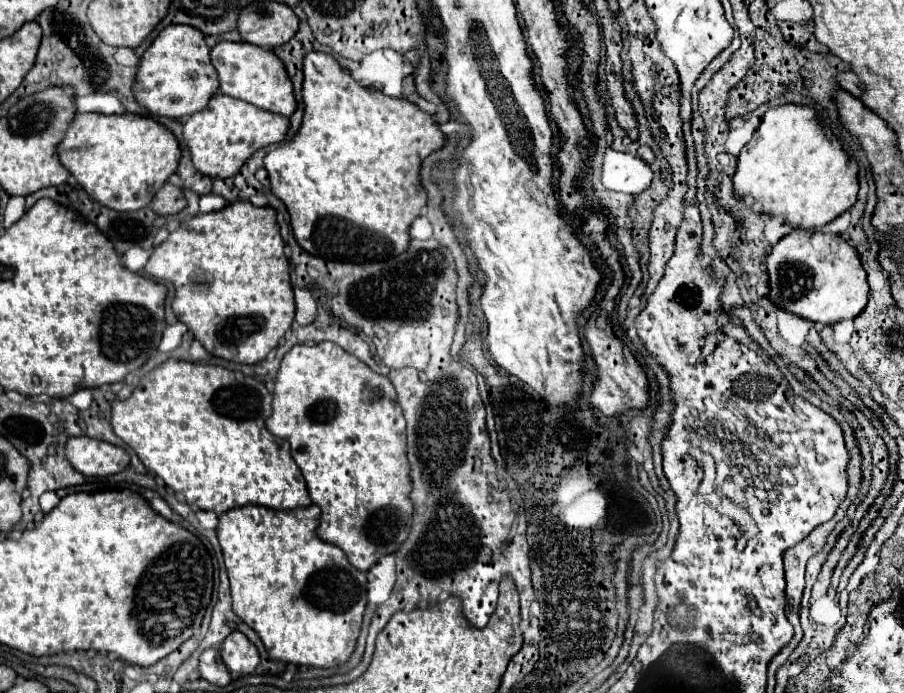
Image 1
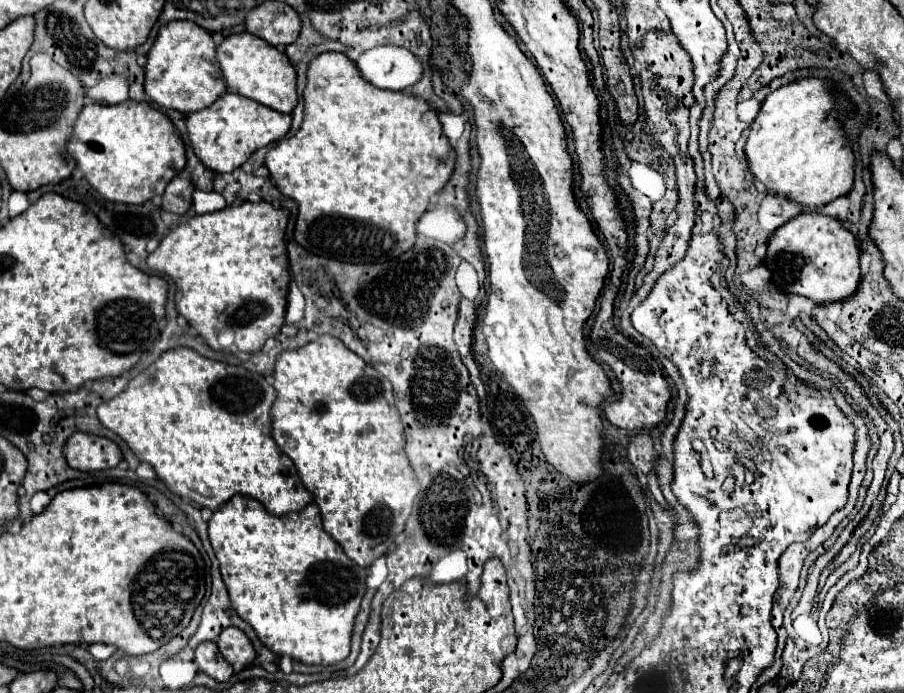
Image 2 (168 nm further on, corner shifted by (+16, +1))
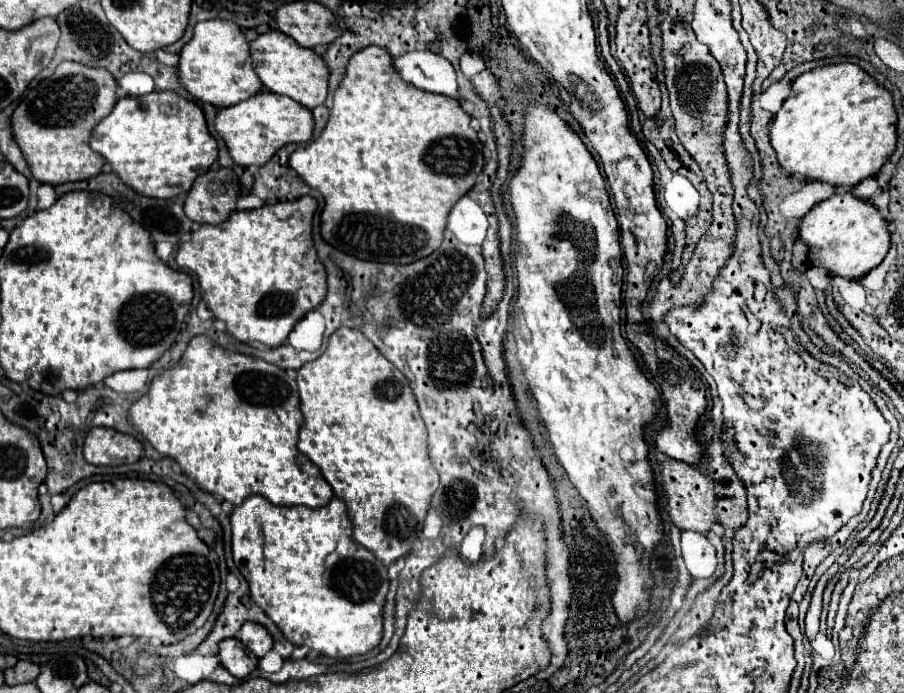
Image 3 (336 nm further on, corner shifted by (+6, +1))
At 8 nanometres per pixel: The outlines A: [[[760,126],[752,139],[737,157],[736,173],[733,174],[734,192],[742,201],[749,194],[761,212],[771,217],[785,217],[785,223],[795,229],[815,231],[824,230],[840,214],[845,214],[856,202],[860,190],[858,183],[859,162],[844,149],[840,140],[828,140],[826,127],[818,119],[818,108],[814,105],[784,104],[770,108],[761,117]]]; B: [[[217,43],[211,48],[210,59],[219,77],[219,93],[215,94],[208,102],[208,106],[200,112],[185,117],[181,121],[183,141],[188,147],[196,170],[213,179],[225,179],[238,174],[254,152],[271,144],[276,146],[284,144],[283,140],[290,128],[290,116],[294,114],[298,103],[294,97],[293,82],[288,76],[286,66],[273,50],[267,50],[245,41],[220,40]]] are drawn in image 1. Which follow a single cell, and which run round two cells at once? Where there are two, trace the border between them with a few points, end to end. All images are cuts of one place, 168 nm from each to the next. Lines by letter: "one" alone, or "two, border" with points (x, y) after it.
A: one
B: two, border (219, 93), (249, 101), (263, 109), (289, 117)

